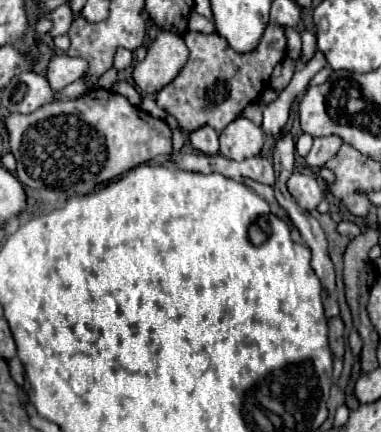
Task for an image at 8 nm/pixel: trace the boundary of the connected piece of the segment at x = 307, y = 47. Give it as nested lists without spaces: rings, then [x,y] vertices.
[[[302,31],[300,35],[302,35],[302,43],[304,43],[302,45],[302,63],[306,63],[316,51],[316,37],[310,31]]]

